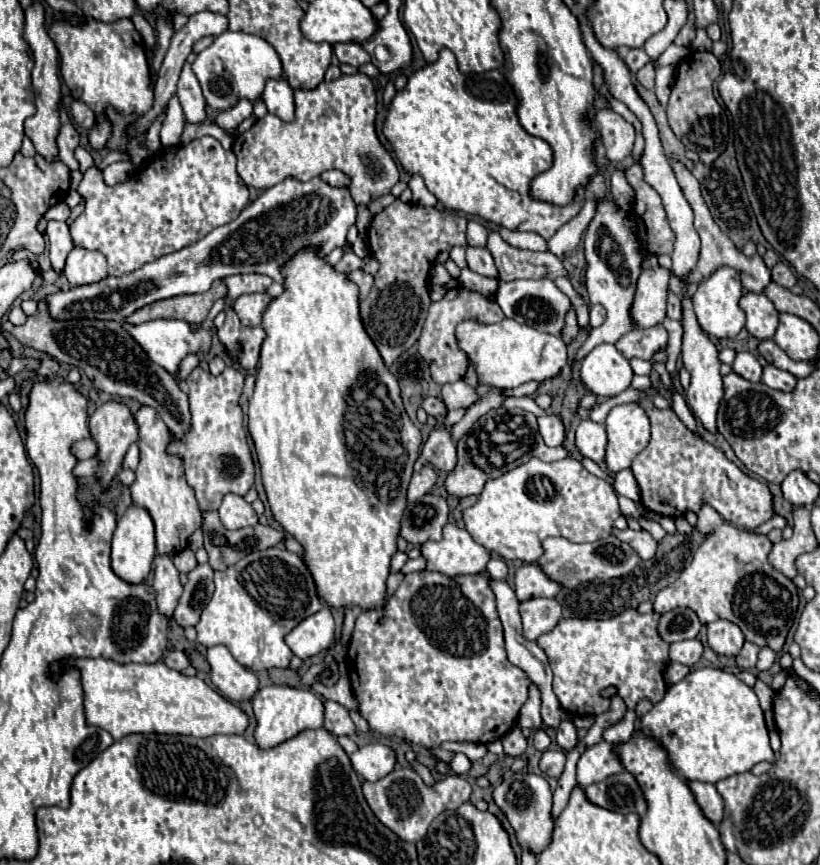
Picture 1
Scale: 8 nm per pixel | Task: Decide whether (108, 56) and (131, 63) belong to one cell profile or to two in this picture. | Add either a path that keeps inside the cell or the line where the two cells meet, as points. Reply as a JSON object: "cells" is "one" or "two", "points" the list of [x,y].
{"cells":"one","points":[[130,53]]}

